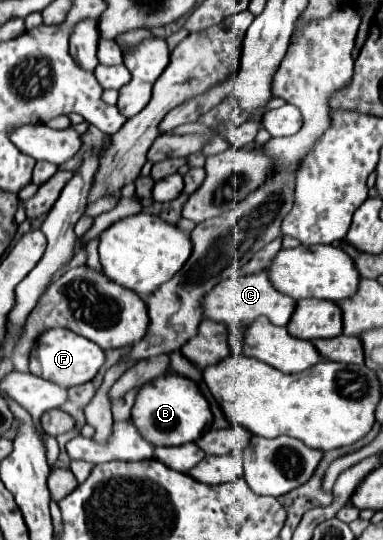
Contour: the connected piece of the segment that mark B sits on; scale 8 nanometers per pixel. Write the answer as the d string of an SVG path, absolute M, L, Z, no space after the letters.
M163 375L143 385L137 393L131 419L141 435L153 445L185 445L197 441L205 431L211 429L213 415L207 399L201 395L193 379L181 375Z

